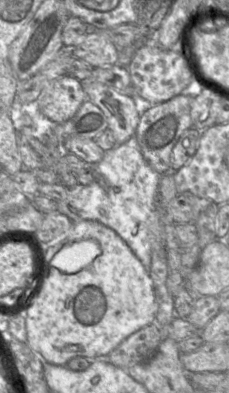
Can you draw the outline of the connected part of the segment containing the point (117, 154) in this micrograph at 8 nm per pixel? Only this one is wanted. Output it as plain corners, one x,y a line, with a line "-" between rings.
135,136
122,144
104,151
102,159
96,164
97,172
106,179
106,187
93,181
88,185
68,188
64,197
58,200
58,211
72,222
96,220
110,227
128,244
146,270
150,269
153,251
162,245
162,223
157,209
157,195
160,176
144,159

